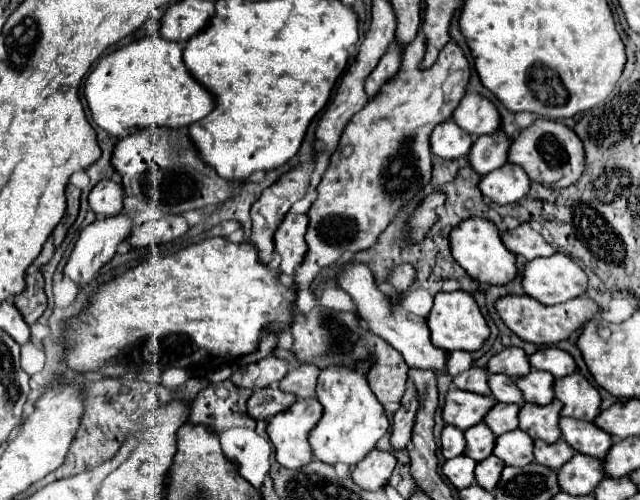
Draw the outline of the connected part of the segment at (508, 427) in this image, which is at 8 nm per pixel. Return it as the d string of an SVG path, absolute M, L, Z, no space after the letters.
M495 403L485 415L483 423L495 433L503 435L519 427L519 405L517 403Z

